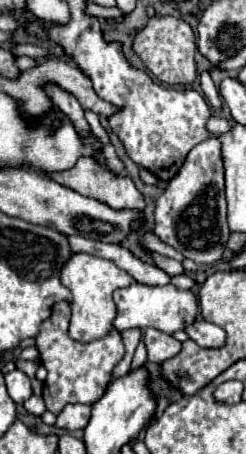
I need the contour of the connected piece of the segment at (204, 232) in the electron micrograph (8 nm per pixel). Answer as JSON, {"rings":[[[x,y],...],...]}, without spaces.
{"rings":[[[209,136],[187,154],[179,174],[157,200],[155,236],[197,264],[213,264],[221,260],[229,238],[223,182],[221,142],[217,136]]]}

